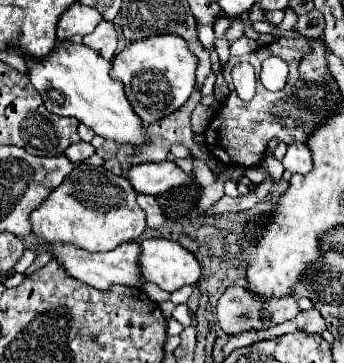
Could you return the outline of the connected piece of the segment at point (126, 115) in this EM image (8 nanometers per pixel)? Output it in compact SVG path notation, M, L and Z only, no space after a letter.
M62 42L50 56L44 56L42 62L36 62L30 56L28 76L42 96L46 108L58 116L72 116L82 124L90 126L98 136L114 140L136 150L150 144L150 134L142 118L132 110L122 82L110 76L110 62L106 62L98 52L90 50L84 44Z

